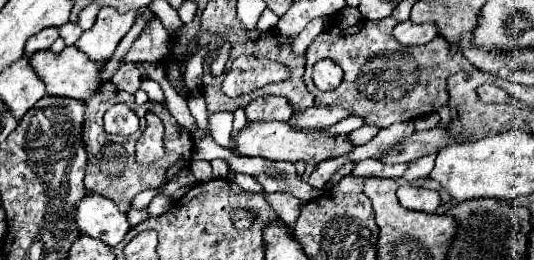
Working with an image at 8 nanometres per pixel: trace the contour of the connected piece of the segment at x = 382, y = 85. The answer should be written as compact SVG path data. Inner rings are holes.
M394 17L380 21L362 19L358 25L344 31L338 27L322 31L306 53L304 71L306 87L316 99L314 105L342 105L348 113L362 117L366 125L376 125L380 129L390 127L396 121L438 113L438 109L446 105L446 79L458 71L470 71L476 67L472 67L464 55L452 55L452 47L442 35L426 45L400 45L392 37L396 23ZM324 58L334 59L344 69L342 83L326 93L318 91L312 83L312 65Z

